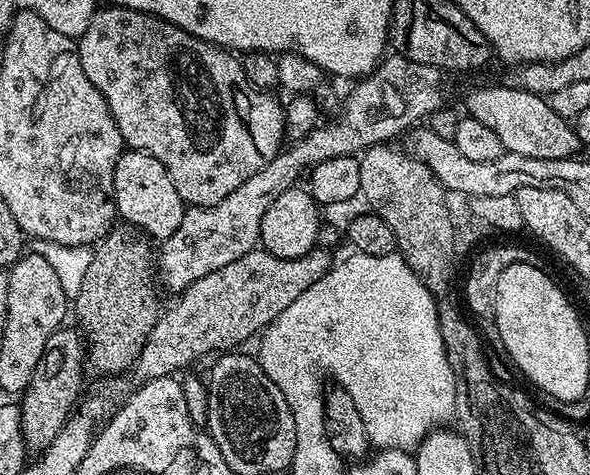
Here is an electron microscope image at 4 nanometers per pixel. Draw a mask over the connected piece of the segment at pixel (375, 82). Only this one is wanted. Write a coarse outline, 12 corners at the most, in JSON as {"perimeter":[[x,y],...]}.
{"perimeter":[[386,56],[341,114],[160,242],[180,291],[258,248],[267,207],[323,159],[392,142],[446,104],[442,70]]}

